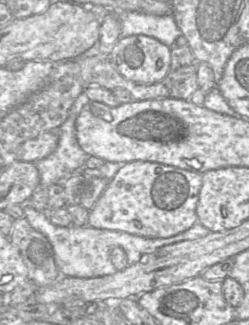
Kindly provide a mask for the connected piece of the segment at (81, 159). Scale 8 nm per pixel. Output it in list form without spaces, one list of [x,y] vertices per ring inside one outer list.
[[[82,92],[74,101],[66,121],[58,129],[56,150],[46,158],[35,162],[40,177],[40,187],[62,184],[65,179],[84,169],[89,155],[80,147],[76,137],[76,119],[83,107],[90,103]]]

